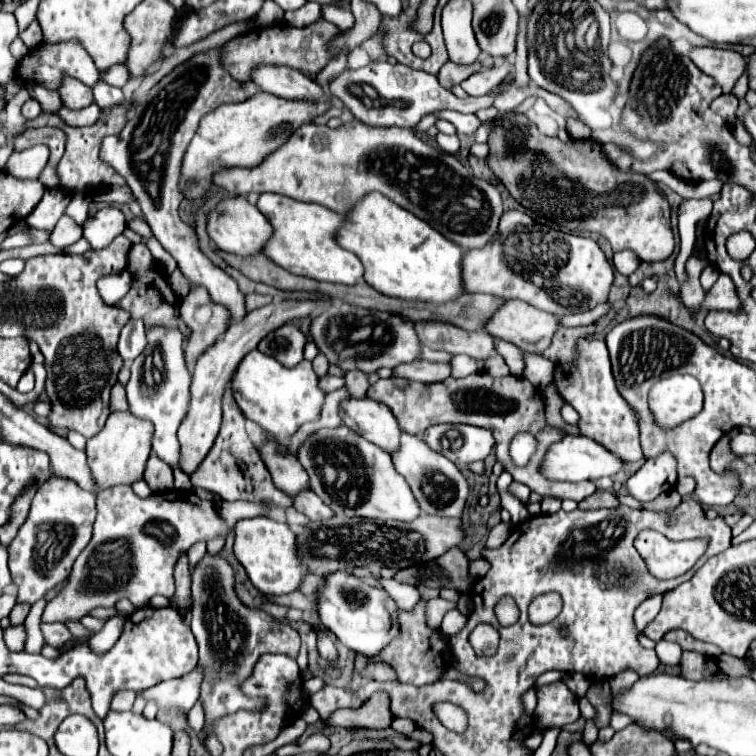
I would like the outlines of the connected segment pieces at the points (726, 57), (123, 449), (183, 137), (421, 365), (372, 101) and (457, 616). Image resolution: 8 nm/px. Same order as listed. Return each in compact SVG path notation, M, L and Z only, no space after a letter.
M692 47L690 59L706 75L714 77L724 93L730 93L734 83L746 71L746 61L740 53L718 47Z
M128 411L110 415L104 429L94 437L90 437L86 443L88 467L92 471L92 479L96 481L96 493L108 487L132 485L140 481L146 467L146 459L150 455L150 441L152 441L152 423L136 419Z
M218 47L206 53L198 53L190 61L178 65L156 87L152 87L148 97L136 105L136 111L122 133L118 137L106 137L100 151L102 159L126 179L146 215L154 237L176 259L180 271L190 279L192 287L206 287L212 301L222 303L230 309L232 321L246 315L244 295L240 293L236 281L228 273L218 269L198 249L194 229L182 223L182 219L178 217L178 205L184 199L184 191L180 189L180 165L202 115L214 111L224 103L246 101L258 91L258 85L254 85L252 81L240 83L228 75L228 71L222 67Z
M412 361L398 365L394 369L394 375L420 381L420 383L434 383L434 381L444 381L452 373L450 363L430 363L430 361Z
M372 61L370 65L356 69L356 71L344 71L340 77L334 77L330 83L330 93L346 107L354 117L366 125L372 127L404 127L414 129L424 115L436 113L436 111L458 111L463 114L475 114L480 109L492 107L496 95L500 93L500 87L496 87L492 93L484 97L466 97L461 99L454 97L448 89L444 89L436 75L430 75L426 71L416 71L410 67L404 67L400 63L390 65L388 61Z
M452 609L450 613L446 613L440 629L442 629L448 637L452 637L452 635L456 635L456 631L460 631L460 629L464 627L466 621L468 621L466 615L462 615L458 609Z

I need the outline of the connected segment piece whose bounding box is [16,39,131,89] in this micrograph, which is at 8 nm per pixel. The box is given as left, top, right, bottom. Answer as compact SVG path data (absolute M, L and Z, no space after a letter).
M66 41L66 43L42 43L38 49L30 51L16 69L16 77L26 85L26 83L38 83L44 89L58 89L64 77L74 77L78 81L82 81L88 87L94 87L96 81L104 81L109 85L123 88L131 79L130 73L124 64L118 64L110 67L106 72L101 73L96 69L94 61L90 59L90 55L84 51L84 47L80 47L80 43Z

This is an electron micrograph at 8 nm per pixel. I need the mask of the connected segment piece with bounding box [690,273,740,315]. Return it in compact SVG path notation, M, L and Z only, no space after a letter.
M720 275L718 281L714 283L714 287L706 293L706 299L704 303L697 309L690 309L690 313L695 315L700 310L705 309L724 309L724 311L736 311L740 307L740 301L736 297L736 289L734 289L734 283L730 279L730 275Z

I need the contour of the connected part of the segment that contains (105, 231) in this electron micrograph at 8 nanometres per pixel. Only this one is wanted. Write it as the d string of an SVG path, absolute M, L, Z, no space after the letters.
M100 209L92 215L92 219L84 221L84 239L92 249L104 249L124 231L124 225L126 221L120 209Z

